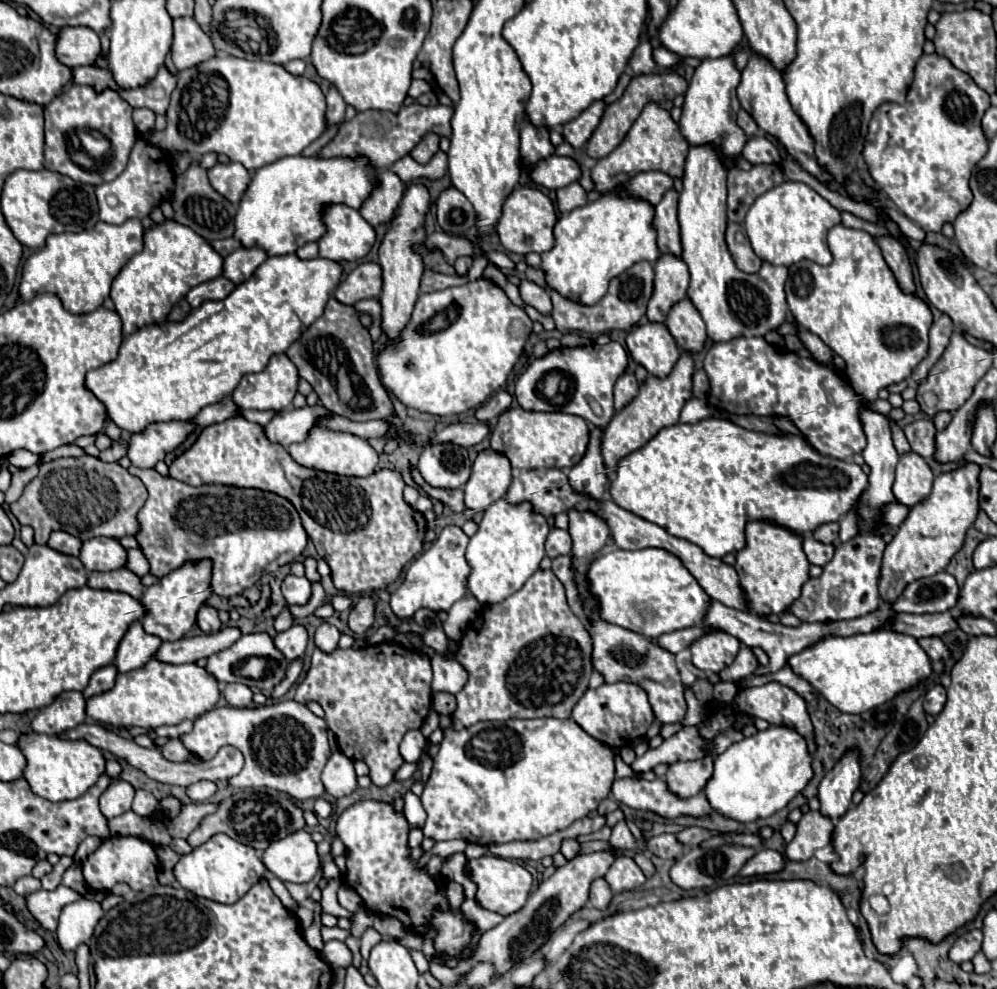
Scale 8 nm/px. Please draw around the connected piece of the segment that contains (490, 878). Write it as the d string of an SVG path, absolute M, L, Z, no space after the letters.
M491 854L467 860L467 872L469 872L471 882L475 882L475 886L477 886L479 906L483 906L485 910L497 912L501 916L509 916L513 912L521 910L529 896L531 884L533 884L531 874L523 866L519 866L513 860L503 860L499 856L491 856Z

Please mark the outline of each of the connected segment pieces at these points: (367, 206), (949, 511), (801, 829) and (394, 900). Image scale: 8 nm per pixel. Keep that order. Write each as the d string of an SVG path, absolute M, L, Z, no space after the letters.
M381 170L379 188L365 200L359 212L371 226L389 224L391 218L395 216L401 198L403 198L403 182L391 170Z
M965 464L959 470L939 474L933 480L931 496L917 504L915 508L911 508L909 516L899 526L883 554L879 576L879 594L883 602L893 602L893 598L899 598L901 590L905 590L909 582L941 572L949 564L953 554L961 550L965 534L973 526L979 512L977 476L979 476L977 464Z
M807 812L797 824L797 834L795 838L787 844L785 856L795 862L803 862L814 856L825 863L831 864L839 859L833 850L831 842L831 832L833 832L833 822L819 812Z
M365 800L349 806L337 818L337 836L347 848L347 874L343 882L357 890L369 910L375 914L395 916L405 924L407 930L419 934L431 922L437 930L437 954L459 954L459 950L469 942L473 926L465 924L461 914L449 912L443 878L433 880L425 870L417 870L409 860L407 820L403 814L395 812L391 804Z

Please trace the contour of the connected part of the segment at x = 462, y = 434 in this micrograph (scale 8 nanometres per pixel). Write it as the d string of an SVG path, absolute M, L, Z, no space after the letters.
M475 422L475 424L451 424L443 428L441 432L435 432L431 436L433 442L453 442L459 446L475 446L489 434L489 426Z

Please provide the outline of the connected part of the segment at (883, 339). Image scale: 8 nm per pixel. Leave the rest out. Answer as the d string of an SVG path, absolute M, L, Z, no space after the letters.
M837 224L829 230L827 242L833 254L829 266L809 260L789 266L785 284L789 312L799 326L817 334L845 360L851 386L875 402L881 388L905 380L925 358L933 314L923 300L901 292L871 234Z

